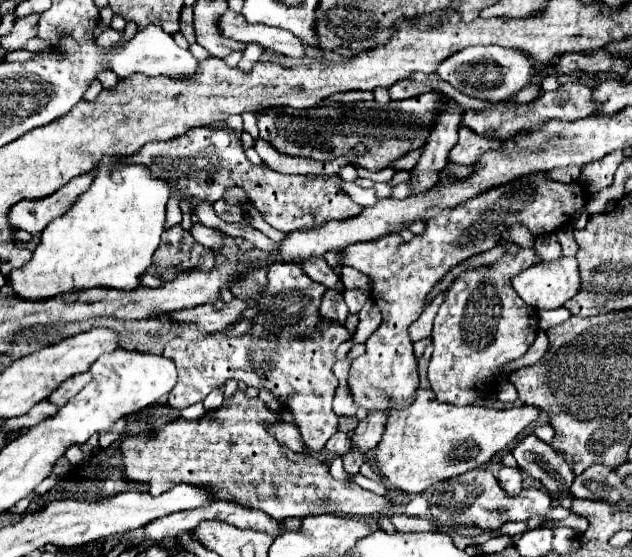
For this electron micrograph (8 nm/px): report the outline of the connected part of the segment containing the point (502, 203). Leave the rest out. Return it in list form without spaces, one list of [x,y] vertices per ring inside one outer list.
[[[542,172],[528,174],[482,192],[462,206],[444,208],[438,216],[430,218],[426,230],[410,242],[404,242],[400,234],[390,234],[380,240],[344,248],[344,266],[362,270],[372,278],[374,286],[370,296],[382,312],[380,328],[366,340],[366,354],[356,358],[350,366],[348,388],[354,404],[366,408],[366,412],[410,406],[420,386],[420,376],[408,326],[424,312],[426,296],[434,286],[460,262],[494,248],[502,232],[512,224],[524,224],[534,236],[554,232],[570,222],[572,214],[586,204],[586,198],[586,188],[580,182],[562,184],[548,180]]]

